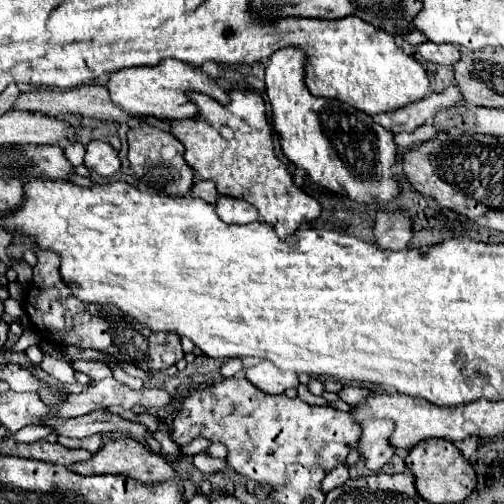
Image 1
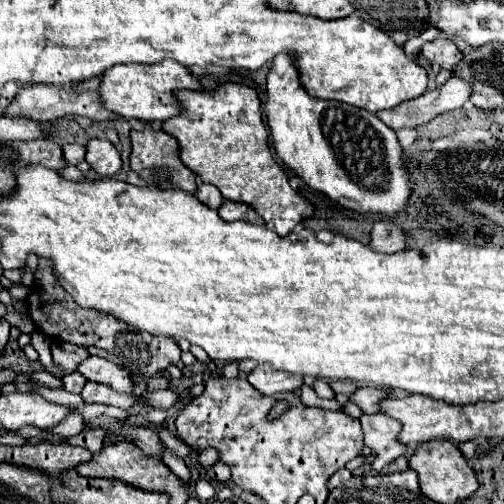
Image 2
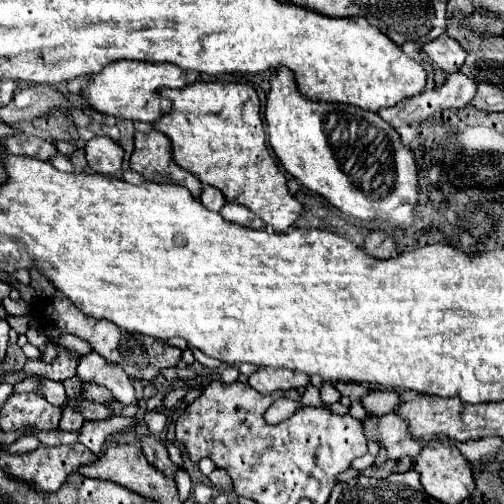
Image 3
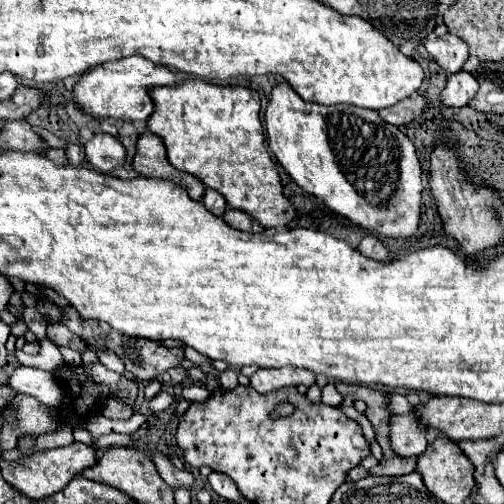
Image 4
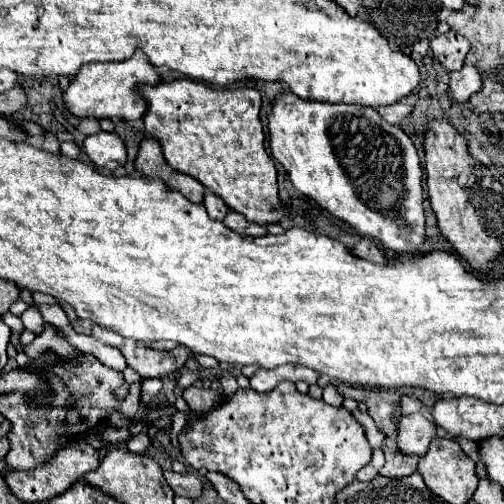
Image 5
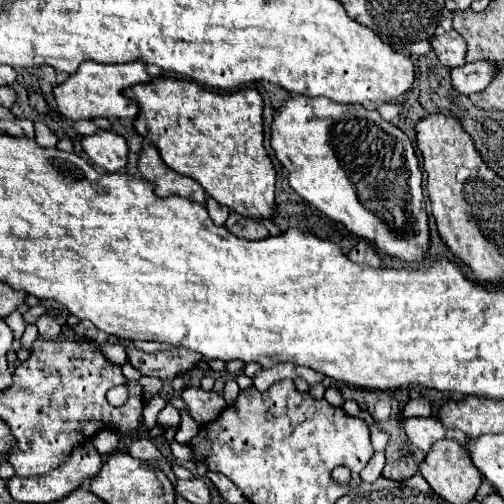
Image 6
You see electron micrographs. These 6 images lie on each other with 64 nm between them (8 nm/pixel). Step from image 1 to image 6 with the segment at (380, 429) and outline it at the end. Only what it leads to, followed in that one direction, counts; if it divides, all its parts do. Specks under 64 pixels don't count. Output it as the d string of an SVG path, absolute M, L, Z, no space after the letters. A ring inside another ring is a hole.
M436 416L408 418L406 420L406 434L414 446L428 452L436 440L446 436L446 428L444 428L444 424L440 424L440 418L436 418Z

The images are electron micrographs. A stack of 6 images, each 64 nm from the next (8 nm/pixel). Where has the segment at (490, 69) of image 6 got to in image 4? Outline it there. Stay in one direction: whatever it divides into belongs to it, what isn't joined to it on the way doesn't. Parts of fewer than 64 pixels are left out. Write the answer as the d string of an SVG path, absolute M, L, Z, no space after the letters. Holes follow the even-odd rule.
M456 72L448 76L448 84L442 90L442 104L446 106L466 106L468 100L478 92L478 80L470 72Z

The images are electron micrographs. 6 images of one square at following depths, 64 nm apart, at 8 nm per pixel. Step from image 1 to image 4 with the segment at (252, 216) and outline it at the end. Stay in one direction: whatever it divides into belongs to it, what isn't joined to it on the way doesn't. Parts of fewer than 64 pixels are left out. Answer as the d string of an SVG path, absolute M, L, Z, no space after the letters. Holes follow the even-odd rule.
M228 208L222 218L224 218L224 222L228 226L232 226L236 230L244 230L244 232L250 232L250 234L256 234L256 232L262 232L264 230L256 220L252 220L250 216L246 216L246 212L240 212L240 210Z

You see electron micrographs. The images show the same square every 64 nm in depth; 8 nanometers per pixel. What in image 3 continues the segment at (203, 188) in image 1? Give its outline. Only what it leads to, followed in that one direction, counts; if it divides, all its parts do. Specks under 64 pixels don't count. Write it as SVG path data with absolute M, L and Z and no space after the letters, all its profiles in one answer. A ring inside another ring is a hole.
M206 186L206 188L202 190L200 202L202 202L208 210L212 210L212 212L220 212L220 208L226 204L224 196L222 196L216 188L212 188L212 186Z

